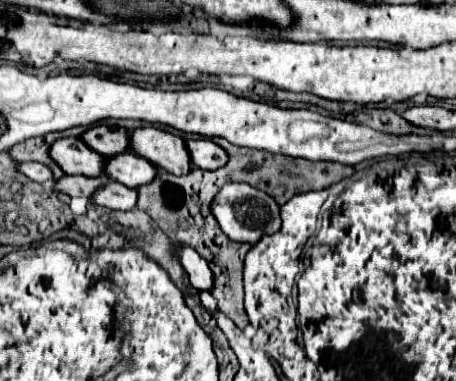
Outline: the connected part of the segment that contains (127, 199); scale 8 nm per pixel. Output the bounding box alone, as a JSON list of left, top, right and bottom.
[90,181,136,211]

